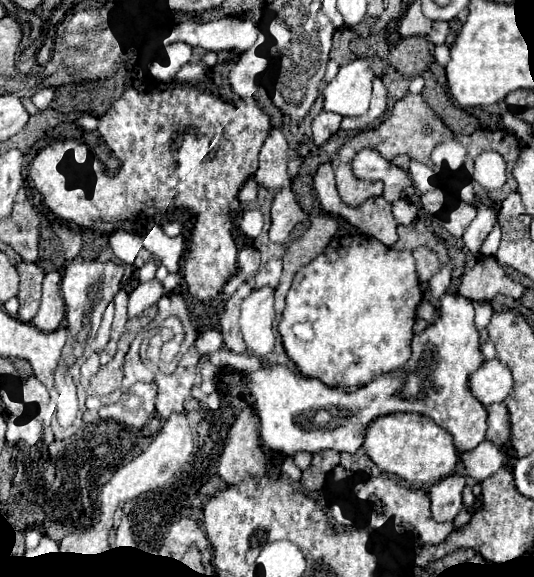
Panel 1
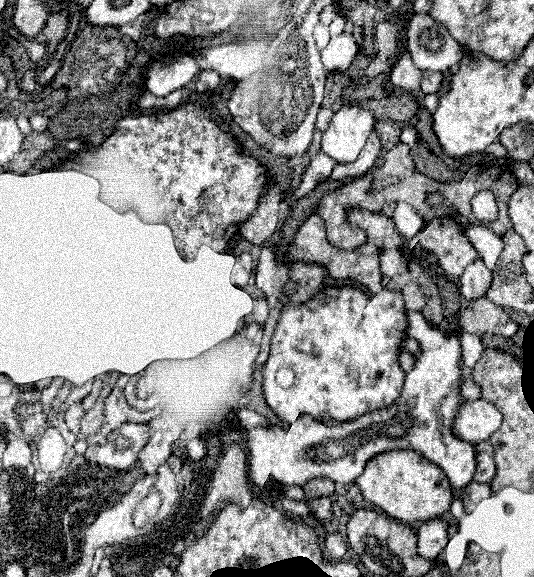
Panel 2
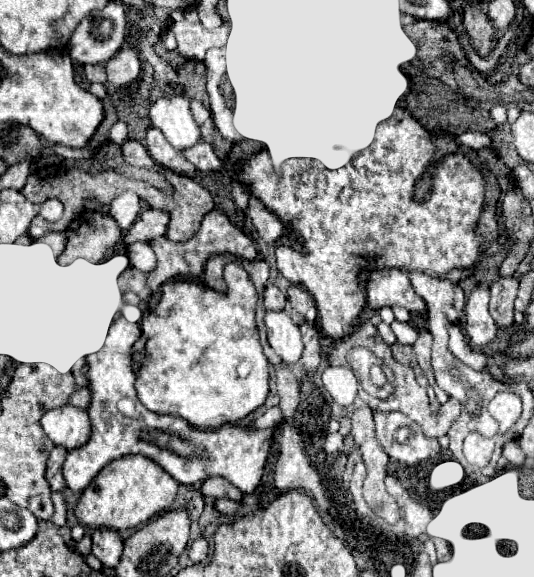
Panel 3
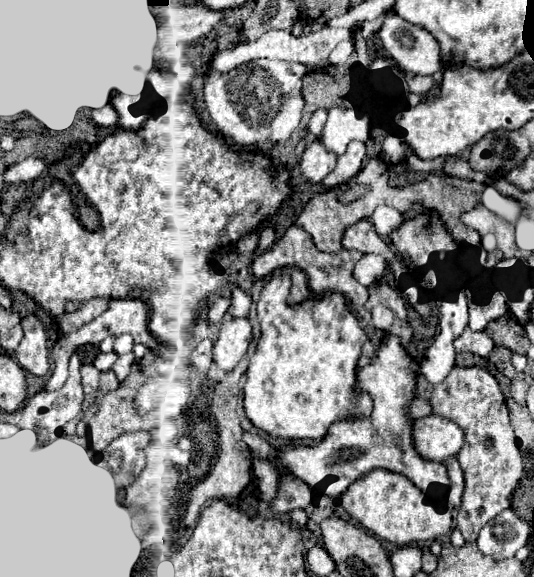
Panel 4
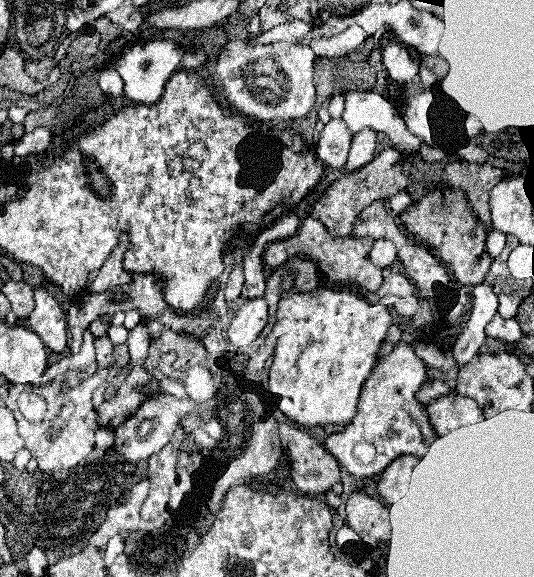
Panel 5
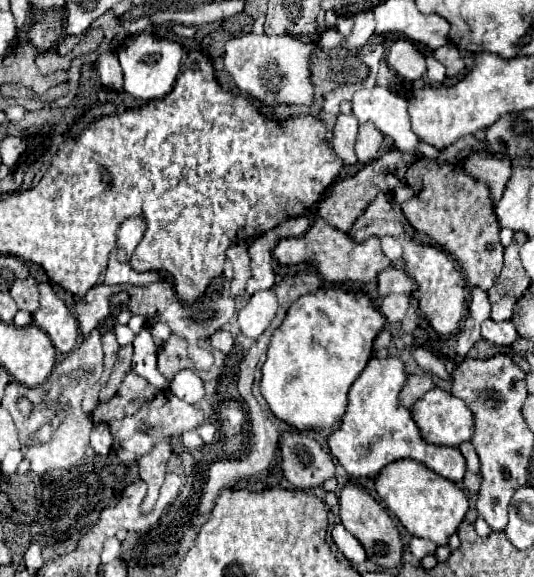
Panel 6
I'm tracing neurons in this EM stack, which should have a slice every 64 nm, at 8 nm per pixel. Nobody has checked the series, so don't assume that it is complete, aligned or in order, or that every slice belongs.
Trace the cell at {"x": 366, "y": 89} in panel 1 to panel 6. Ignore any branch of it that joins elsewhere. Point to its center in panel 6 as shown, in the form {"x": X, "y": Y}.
{"x": 389, "y": 111}

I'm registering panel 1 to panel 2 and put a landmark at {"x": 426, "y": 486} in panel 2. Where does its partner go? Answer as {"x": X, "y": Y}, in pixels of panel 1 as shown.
{"x": 437, "y": 448}

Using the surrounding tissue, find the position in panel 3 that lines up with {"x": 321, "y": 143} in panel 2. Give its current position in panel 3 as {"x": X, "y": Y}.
{"x": 208, "y": 137}

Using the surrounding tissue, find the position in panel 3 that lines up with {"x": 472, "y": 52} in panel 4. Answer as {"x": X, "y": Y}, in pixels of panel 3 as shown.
{"x": 39, "y": 39}

